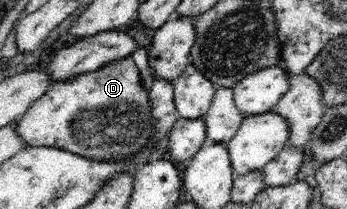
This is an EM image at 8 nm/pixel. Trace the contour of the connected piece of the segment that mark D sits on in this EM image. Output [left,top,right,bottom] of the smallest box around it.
[18,56,166,164]

